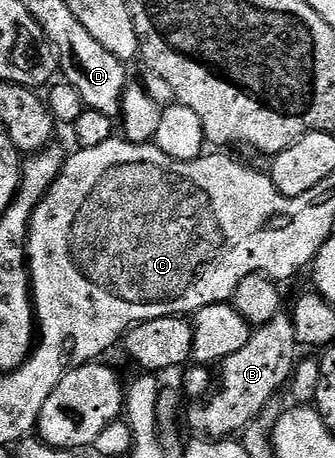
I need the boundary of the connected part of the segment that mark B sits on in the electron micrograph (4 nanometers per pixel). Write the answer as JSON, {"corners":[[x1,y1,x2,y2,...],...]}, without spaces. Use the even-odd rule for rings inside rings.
{"corners":[[280,313,273,317,273,321,254,328,249,342,237,349,237,353,223,360,223,376,220,379,218,376,217,379,218,386,220,383,223,388,219,392,216,390,206,401,196,402,199,404,191,412,186,412,185,423,187,419,188,425,199,437,210,437,219,441,224,437,238,436,275,399,274,395,283,386,283,390,288,386,298,351,301,351,301,344,295,340,290,314]]}

